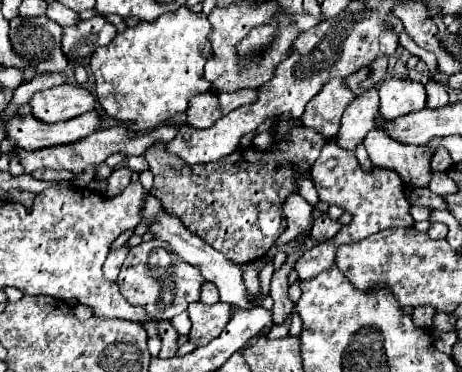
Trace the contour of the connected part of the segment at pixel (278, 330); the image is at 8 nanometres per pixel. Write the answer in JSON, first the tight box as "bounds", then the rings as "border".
{"bounds":[267,303,296,339],"border":[[[294,303],[294,308],[292,309],[290,316],[288,316],[288,318],[284,323],[280,325],[273,324],[273,327],[271,328],[270,332],[267,335],[270,339],[282,338],[289,334],[291,318],[296,311],[295,308],[296,308],[296,303]]]}

